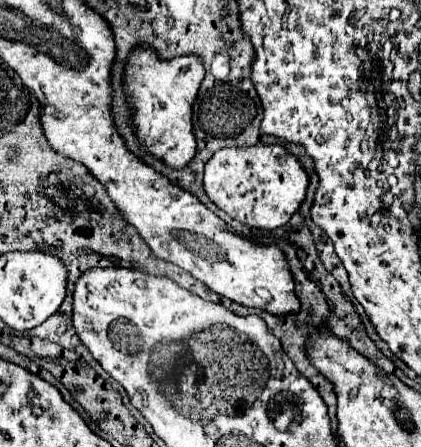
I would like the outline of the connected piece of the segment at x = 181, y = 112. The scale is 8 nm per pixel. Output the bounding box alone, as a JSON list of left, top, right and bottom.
[124,50,204,168]

